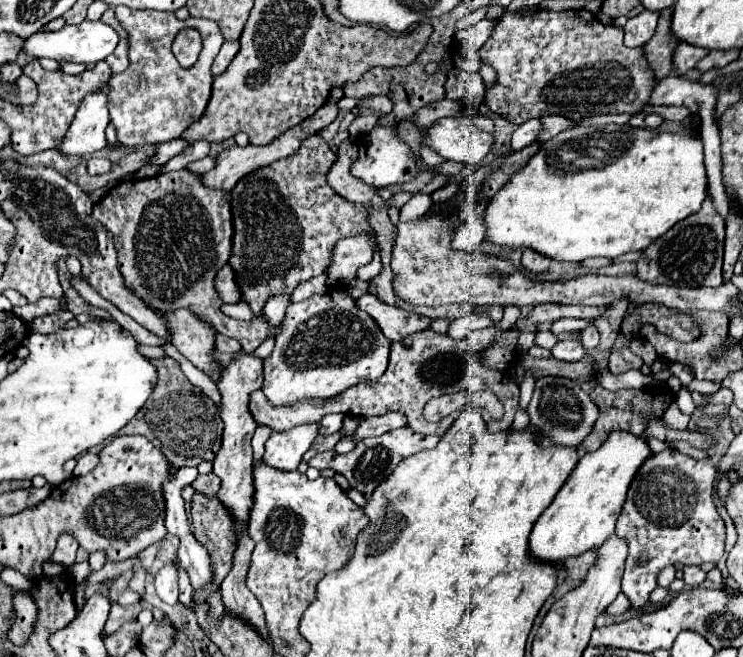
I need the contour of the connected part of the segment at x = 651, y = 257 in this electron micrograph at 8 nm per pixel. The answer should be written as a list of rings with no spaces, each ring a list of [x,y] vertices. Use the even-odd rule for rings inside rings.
[[[711,195],[703,201],[703,207],[691,217],[679,221],[659,241],[653,241],[637,259],[637,277],[651,281],[653,285],[669,287],[719,287],[723,283],[723,241],[725,221],[713,207]]]

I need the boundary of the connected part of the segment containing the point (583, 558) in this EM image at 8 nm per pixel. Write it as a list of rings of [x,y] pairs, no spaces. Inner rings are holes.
[[[597,549],[587,551],[587,553],[579,555],[579,557],[573,557],[573,559],[567,559],[567,561],[565,561],[565,567],[569,569],[569,573],[571,573],[573,579],[583,579],[583,577],[587,575],[589,567],[591,567],[593,561],[595,561],[595,553],[597,553]]]

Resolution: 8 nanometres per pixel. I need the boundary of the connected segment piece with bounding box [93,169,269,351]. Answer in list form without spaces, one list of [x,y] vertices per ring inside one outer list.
[[[171,171],[165,175],[155,175],[151,179],[139,181],[123,181],[109,189],[109,193],[93,205],[93,217],[101,221],[115,239],[115,247],[119,253],[119,271],[121,277],[149,309],[157,309],[161,313],[171,313],[175,309],[189,309],[201,321],[207,321],[217,333],[233,337],[241,343],[243,351],[255,351],[267,337],[269,325],[267,319],[259,321],[237,321],[221,313],[219,295],[215,293],[213,277],[217,269],[227,263],[231,255],[231,209],[229,209],[229,193],[219,193],[215,189],[207,189],[199,183],[199,175],[183,171]]]

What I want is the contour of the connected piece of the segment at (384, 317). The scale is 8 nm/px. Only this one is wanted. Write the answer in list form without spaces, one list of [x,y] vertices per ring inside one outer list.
[[[363,293],[355,301],[355,305],[357,305],[357,309],[365,311],[379,325],[379,329],[383,331],[383,335],[391,343],[401,341],[407,335],[423,331],[423,329],[427,329],[431,325],[431,319],[421,317],[417,313],[411,313],[411,311],[403,311],[403,309],[393,307],[393,305],[387,305],[387,303],[383,303],[379,297],[375,297],[371,293]]]

